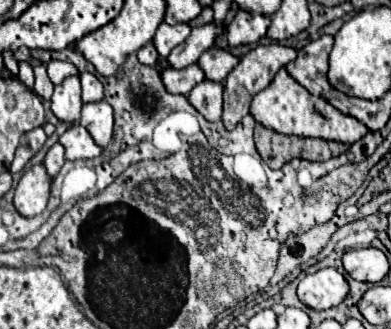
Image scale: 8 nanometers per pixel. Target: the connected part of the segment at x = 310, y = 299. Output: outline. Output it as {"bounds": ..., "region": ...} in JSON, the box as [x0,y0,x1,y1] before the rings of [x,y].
{"bounds":[298,268,348,310],"region":[[[324,268],[300,280],[298,298],[312,310],[328,310],[348,296],[348,282],[336,268]]]}

